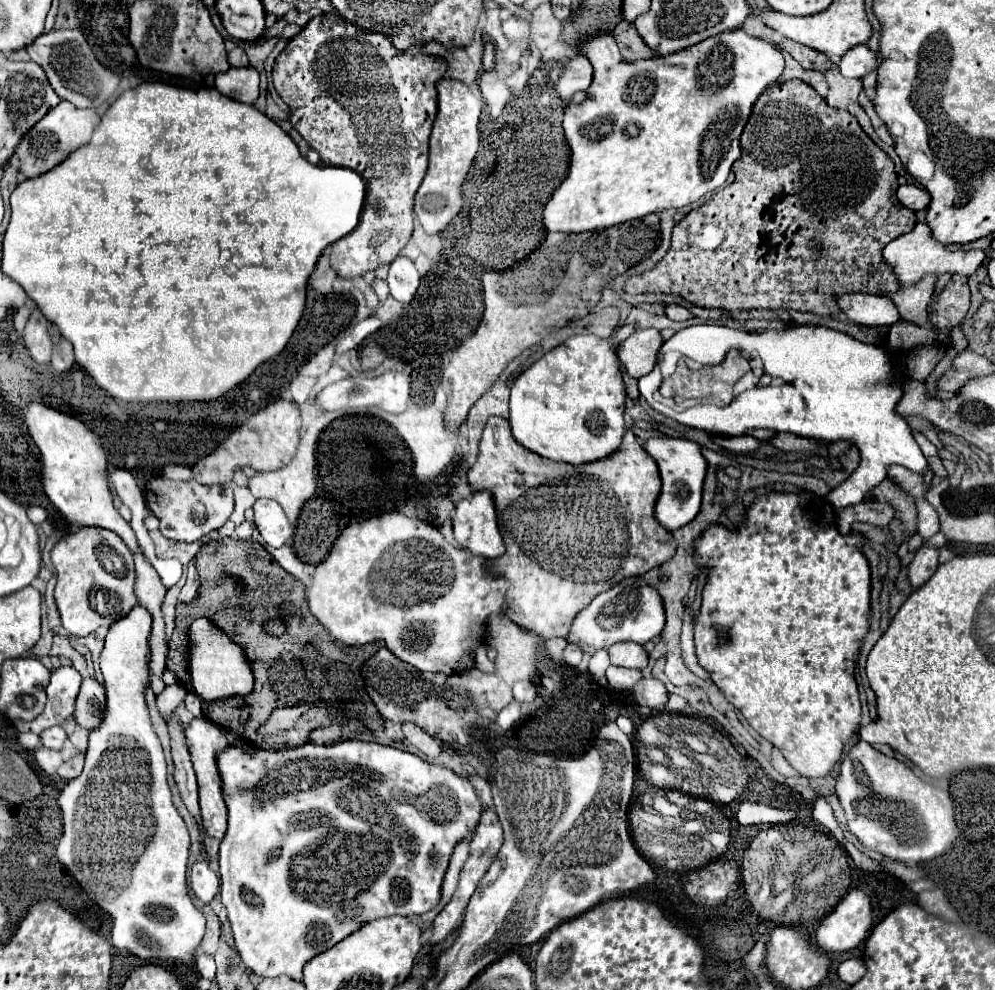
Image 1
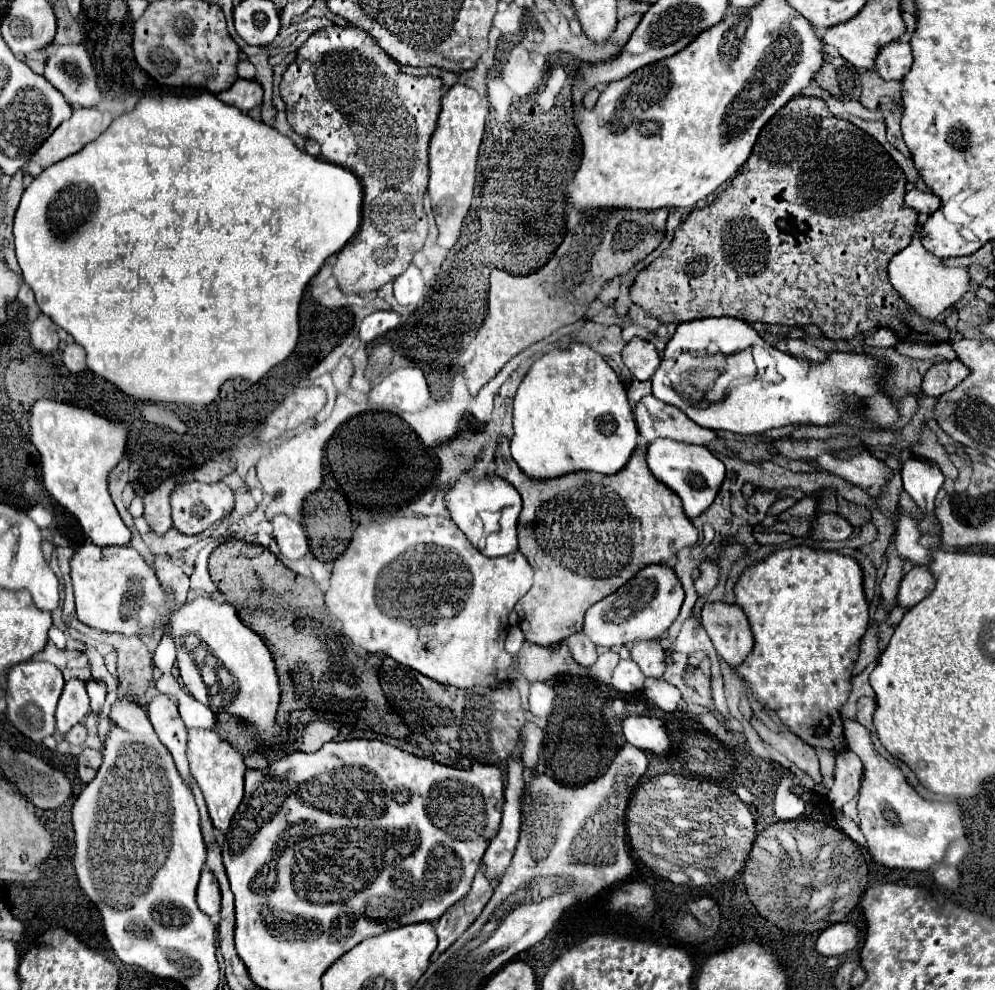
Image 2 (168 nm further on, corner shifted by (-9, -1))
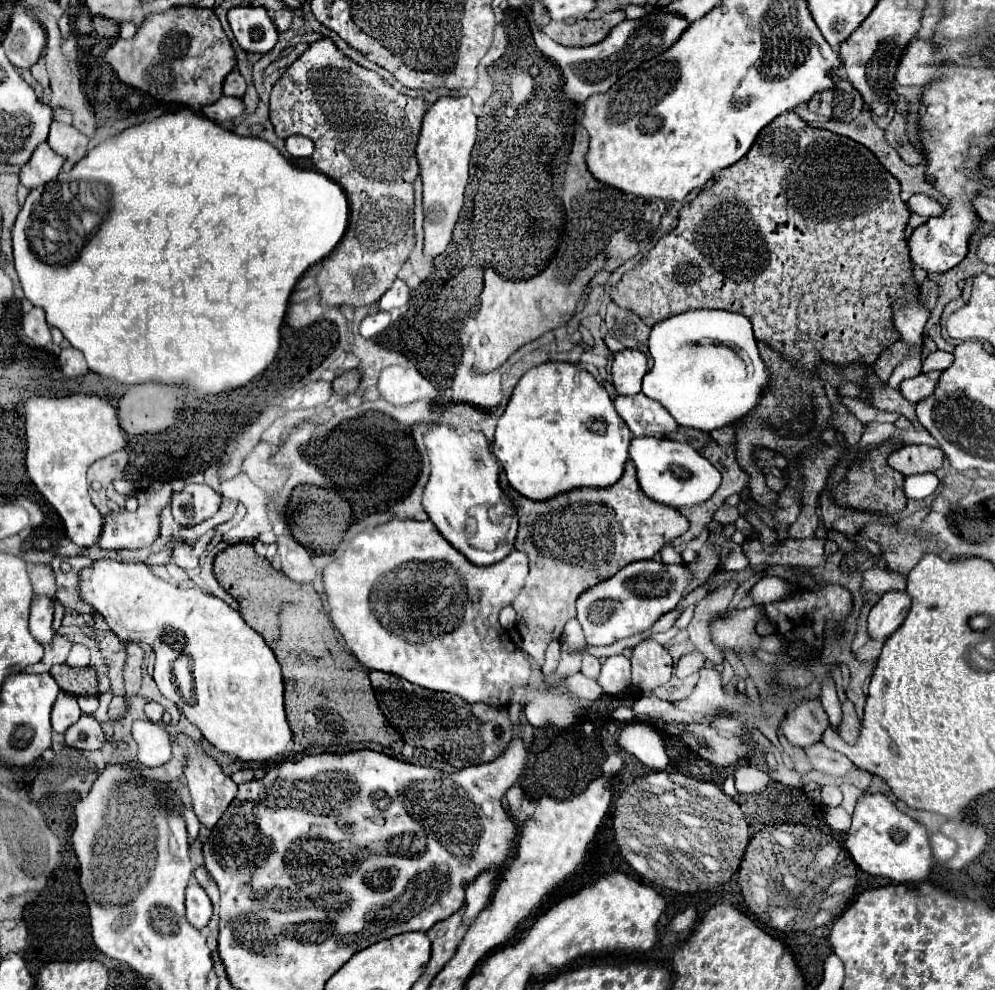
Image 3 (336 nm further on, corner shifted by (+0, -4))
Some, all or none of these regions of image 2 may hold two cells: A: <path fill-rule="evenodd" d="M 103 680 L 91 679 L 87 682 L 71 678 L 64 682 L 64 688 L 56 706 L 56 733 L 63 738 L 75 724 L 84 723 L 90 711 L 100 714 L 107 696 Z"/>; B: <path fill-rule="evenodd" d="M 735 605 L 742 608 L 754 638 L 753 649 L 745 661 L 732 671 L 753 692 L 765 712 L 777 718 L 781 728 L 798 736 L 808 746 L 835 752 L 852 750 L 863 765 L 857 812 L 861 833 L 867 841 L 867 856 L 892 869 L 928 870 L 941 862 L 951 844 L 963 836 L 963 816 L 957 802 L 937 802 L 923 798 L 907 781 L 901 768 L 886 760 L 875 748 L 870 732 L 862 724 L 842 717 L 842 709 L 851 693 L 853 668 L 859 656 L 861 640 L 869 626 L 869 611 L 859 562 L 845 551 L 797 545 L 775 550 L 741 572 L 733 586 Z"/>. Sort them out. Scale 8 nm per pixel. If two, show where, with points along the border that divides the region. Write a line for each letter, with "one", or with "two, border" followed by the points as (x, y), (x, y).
A: two, border (86, 682), (85, 688), (89, 698), (90, 710)
B: two, border (844, 719), (843, 737), (846, 748)

